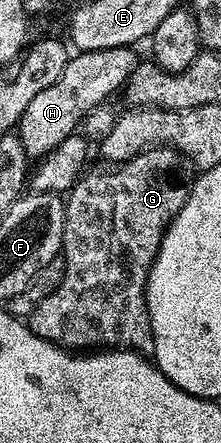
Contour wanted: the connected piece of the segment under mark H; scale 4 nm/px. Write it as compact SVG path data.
M122 45L112 49L98 49L88 53L79 51L68 56L65 71L57 83L45 87L36 95L29 107L25 107L25 115L21 115L17 126L17 136L23 145L28 158L38 159L57 147L57 143L72 136L80 123L99 104L108 100L111 92L127 84L127 76L139 64L140 54L135 54L134 48Z

